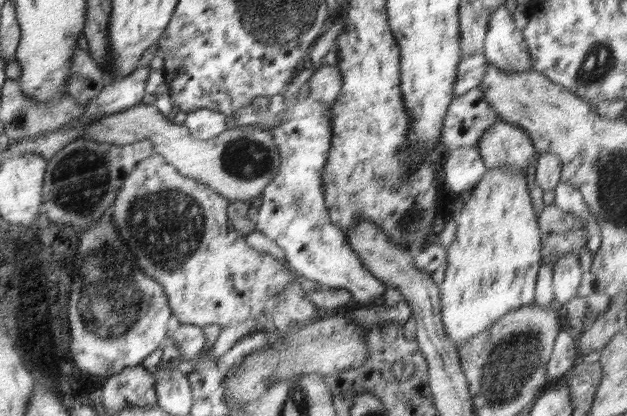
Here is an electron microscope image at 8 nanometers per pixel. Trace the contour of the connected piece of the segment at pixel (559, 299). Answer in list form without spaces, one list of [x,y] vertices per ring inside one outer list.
[[[565,254],[552,267],[554,301],[558,306],[568,303],[577,296],[577,288],[581,284],[582,270],[578,255]]]

